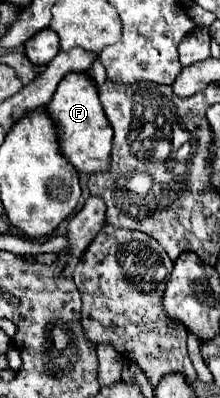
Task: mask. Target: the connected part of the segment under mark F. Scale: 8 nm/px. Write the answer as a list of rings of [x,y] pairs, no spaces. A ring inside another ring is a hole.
[[[84,72],[66,74],[60,80],[46,110],[50,112],[50,118],[56,122],[60,130],[58,142],[60,142],[62,156],[78,172],[96,174],[96,172],[106,172],[110,168],[110,150],[112,150],[110,122],[106,122],[106,114],[98,100],[98,90],[94,82]]]

